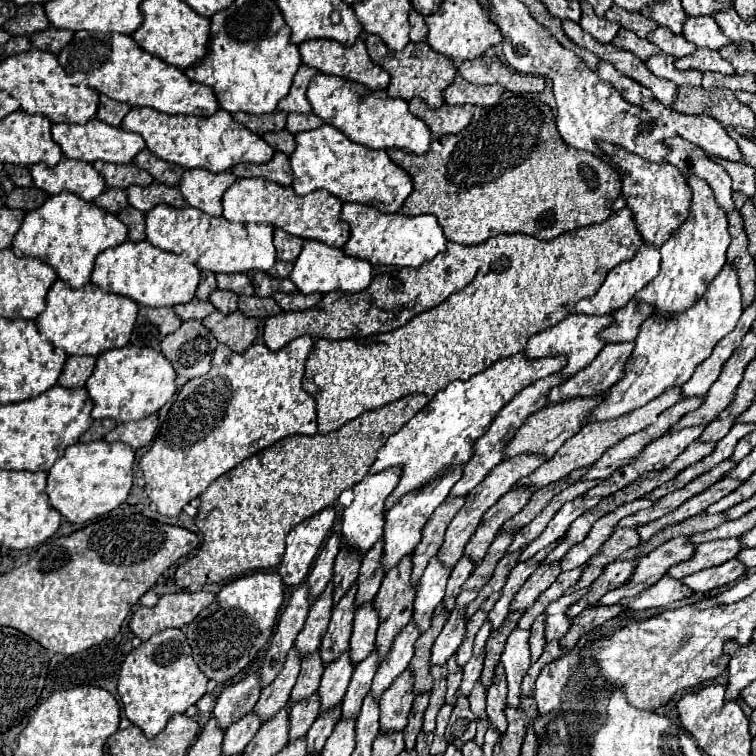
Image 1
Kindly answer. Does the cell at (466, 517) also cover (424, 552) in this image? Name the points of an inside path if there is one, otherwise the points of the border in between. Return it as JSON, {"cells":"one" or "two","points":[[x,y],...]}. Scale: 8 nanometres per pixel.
{"cells":"two","points":[[438,554],[440,547],[444,544],[446,529],[456,516],[456,513],[464,507],[465,498]]}

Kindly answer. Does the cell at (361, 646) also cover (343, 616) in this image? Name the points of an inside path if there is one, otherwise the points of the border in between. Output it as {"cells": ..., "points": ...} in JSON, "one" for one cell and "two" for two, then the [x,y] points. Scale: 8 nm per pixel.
{"cells":"two","points":[[349,651],[349,642],[352,636],[353,622],[357,608]]}

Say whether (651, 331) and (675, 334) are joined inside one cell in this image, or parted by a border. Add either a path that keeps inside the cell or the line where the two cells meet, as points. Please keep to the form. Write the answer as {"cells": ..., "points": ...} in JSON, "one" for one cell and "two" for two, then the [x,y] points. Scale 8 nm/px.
{"cells":"one","points":[[663,338]]}

